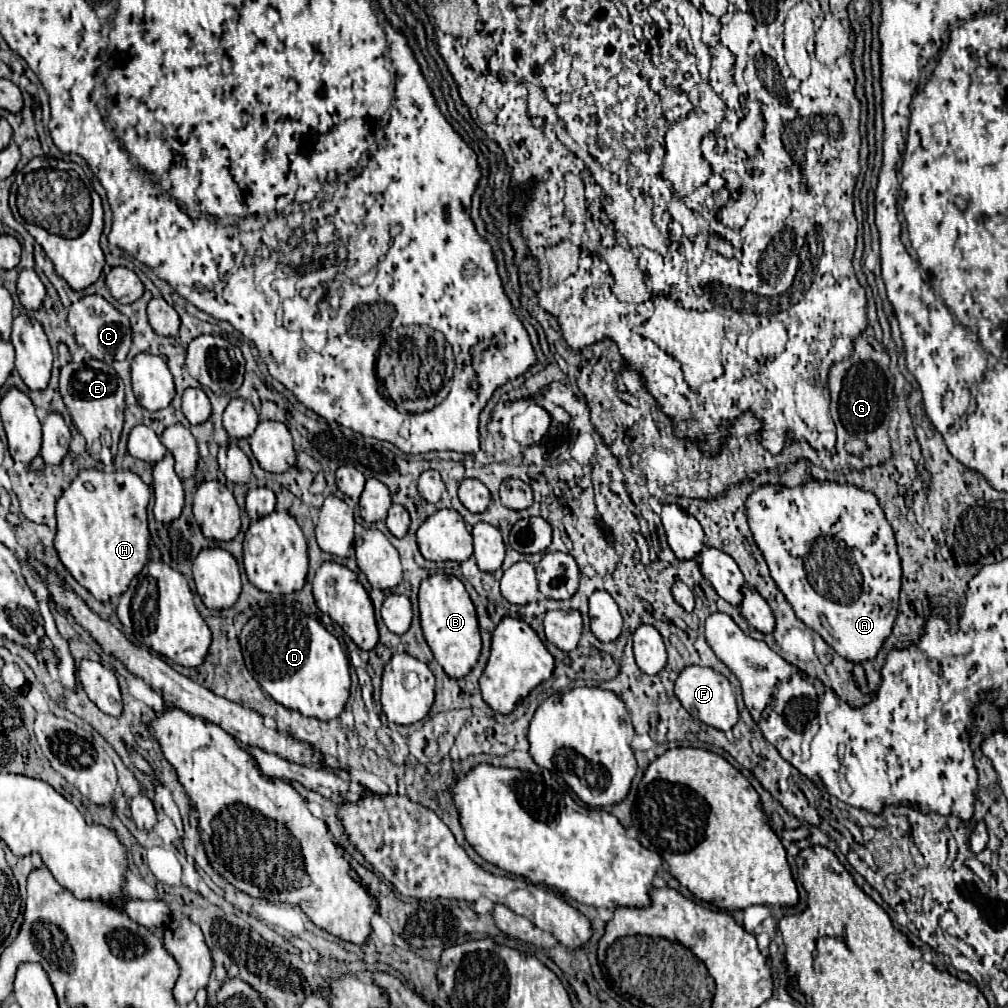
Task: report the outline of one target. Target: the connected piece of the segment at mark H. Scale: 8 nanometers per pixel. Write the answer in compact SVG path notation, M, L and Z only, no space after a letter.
M96 469L82 471L80 477L62 493L62 499L58 499L56 505L58 531L56 531L54 547L64 567L72 573L72 577L102 603L110 601L112 597L120 597L128 589L130 581L148 563L148 549L150 549L150 533L148 533L148 519L146 519L148 501L150 501L148 485L132 471L104 473Z

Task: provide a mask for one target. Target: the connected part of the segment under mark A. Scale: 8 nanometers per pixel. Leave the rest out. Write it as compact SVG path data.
M810 481L802 487L764 485L746 501L748 523L770 567L772 579L792 605L796 617L814 629L836 653L852 663L874 659L892 633L898 613L902 567L896 539L878 499L854 485Z

